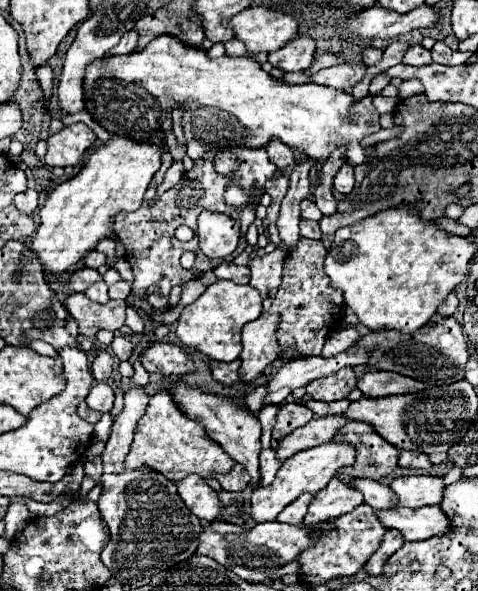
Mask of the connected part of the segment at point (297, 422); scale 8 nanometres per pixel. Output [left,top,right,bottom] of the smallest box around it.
[272,402,314,442]

